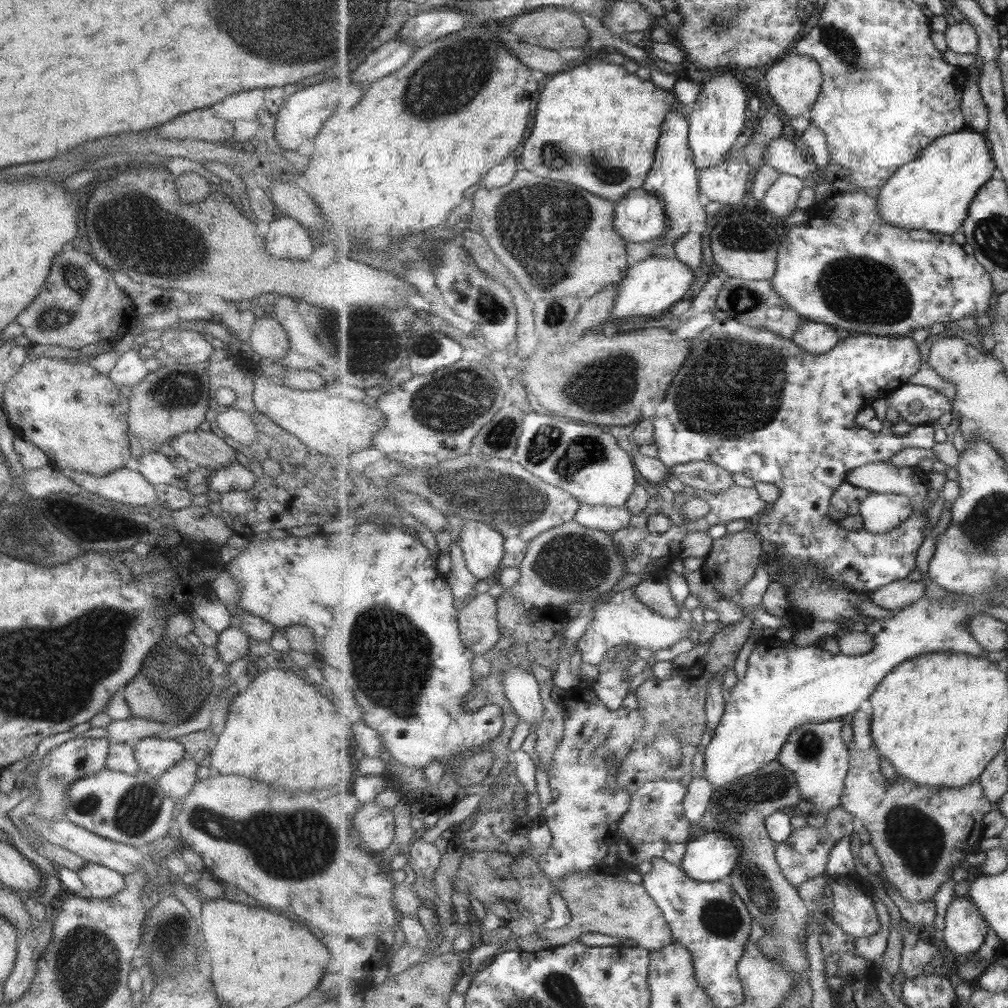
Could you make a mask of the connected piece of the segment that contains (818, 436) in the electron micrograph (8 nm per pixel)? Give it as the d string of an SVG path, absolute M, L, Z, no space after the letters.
M717 309L715 312L715 324L705 328L691 344L691 356L687 358L687 364L681 368L681 372L669 392L655 408L655 414L652 417L653 426L655 426L655 434L653 434L654 443L659 447L657 457L672 470L679 464L688 464L689 462L711 462L725 468L731 473L742 473L745 477L752 479L753 482L765 482L775 484L781 489L779 500L773 504L773 509L769 509L765 515L761 515L761 520L757 522L757 532L763 540L771 542L776 548L772 552L774 564L784 567L787 572L789 568L793 568L791 574L797 575L798 566L815 566L819 578L823 578L823 582L827 584L839 584L845 586L849 590L859 590L859 592L876 591L881 587L886 587L887 584L899 582L900 580L909 578L909 574L917 569L917 550L921 548L925 536L928 534L931 527L929 523L932 519L925 511L915 511L911 518L901 523L901 526L887 533L870 533L869 531L849 531L847 528L841 527L837 521L831 518L829 510L831 510L831 496L838 490L841 484L847 481L847 477L852 471L855 471L861 466L875 462L885 462L891 464L891 458L895 454L899 454L905 448L925 448L932 449L935 446L935 427L932 424L916 426L911 432L906 435L895 435L890 432L871 432L871 430L861 429L857 424L857 415L868 407L875 404L875 400L880 398L887 399L893 392L896 392L900 387L910 384L910 378L921 371L922 354L920 353L920 344L917 344L911 337L897 336L878 336L878 335L863 335L858 334L855 338L848 337L838 345L833 351L816 356L806 352L800 348L792 339L788 340L783 336L778 336L767 328L753 328L742 324L735 320L735 317L730 317L725 314L725 311Z

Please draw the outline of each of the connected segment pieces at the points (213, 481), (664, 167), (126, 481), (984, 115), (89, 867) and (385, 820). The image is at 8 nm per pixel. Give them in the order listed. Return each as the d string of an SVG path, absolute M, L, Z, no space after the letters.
M231 462L214 470L208 478L207 490L211 489L219 494L232 490L249 490L255 480L253 472L241 466L239 462Z
M671 111L663 123L654 167L643 186L645 191L659 197L659 201L665 205L665 213L669 217L669 228L661 236L663 244L653 248L650 256L667 257L675 247L675 243L691 230L691 224L702 222L706 218L705 206L699 202L699 170L695 165L695 155L689 144L689 135L688 116L683 115L681 111Z
M127 468L113 470L109 475L93 476L83 472L68 472L67 475L77 486L93 492L101 498L115 500L129 506L149 507L159 502L155 488L139 475Z
M977 69L968 79L964 92L962 108L967 128L979 133L987 133L990 126L989 108L981 94L980 83L977 82Z
M94 863L84 864L76 875L84 887L84 894L96 899L113 896L125 887L123 875Z
M368 803L354 817L355 833L370 852L387 850L396 840L395 816L391 809Z

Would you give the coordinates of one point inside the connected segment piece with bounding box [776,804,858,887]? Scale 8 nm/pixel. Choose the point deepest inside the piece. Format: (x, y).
(806, 855)

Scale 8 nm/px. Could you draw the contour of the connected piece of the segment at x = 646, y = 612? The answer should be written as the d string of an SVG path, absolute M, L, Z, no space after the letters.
M635 586L614 594L604 603L595 605L591 615L592 620L577 642L582 660L593 666L599 666L606 659L609 650L615 649L615 646L623 646L623 644L635 644L638 648L647 648L651 652L657 652L657 650L677 644L679 640L688 638L691 628L696 630L701 628L693 620L692 625L689 625L680 618L670 620L654 611L637 599Z

